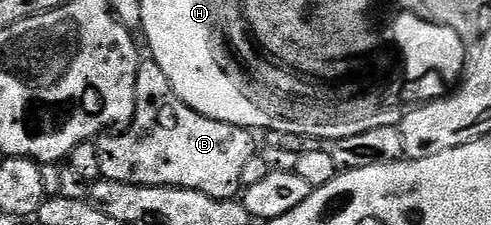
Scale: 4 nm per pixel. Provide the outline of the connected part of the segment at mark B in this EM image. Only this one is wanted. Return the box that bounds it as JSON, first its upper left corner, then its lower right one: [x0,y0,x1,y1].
[97,58,256,200]

